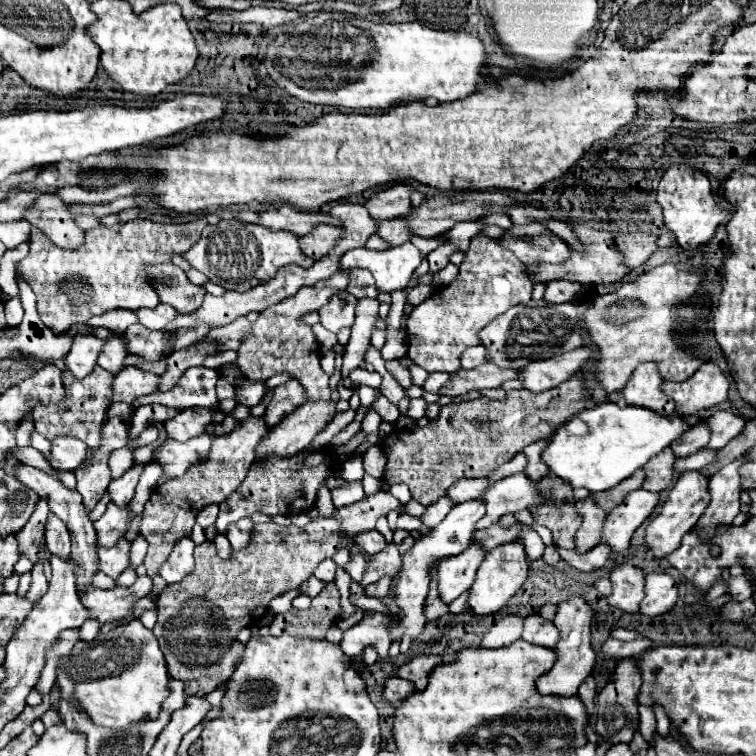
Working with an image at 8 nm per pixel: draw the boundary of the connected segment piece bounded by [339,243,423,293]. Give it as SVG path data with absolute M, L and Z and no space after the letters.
M403 243L385 251L373 251L367 247L347 251L341 255L341 269L363 267L369 269L381 291L391 293L395 289L407 289L413 271L421 265L423 255L413 243Z

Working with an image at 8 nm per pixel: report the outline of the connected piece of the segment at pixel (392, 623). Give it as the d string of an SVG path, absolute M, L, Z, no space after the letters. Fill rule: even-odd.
M377 612L364 615L357 625L343 633L340 647L345 655L351 658L361 655L366 646L375 647L379 657L387 657L391 635L397 629L399 629L399 621L393 617Z

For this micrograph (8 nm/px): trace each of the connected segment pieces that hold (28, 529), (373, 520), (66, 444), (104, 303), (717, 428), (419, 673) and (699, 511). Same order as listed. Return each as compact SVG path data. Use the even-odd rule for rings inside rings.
M33 511L33 515L29 517L27 525L23 527L23 547L21 547L21 553L29 553L33 559L35 559L35 553L41 551L43 547L43 541L45 541L45 535L43 535L43 527L45 527L45 515L49 511Z
M377 491L375 495L363 497L361 501L335 509L333 517L341 519L341 531L349 531L349 535L357 535L361 531L375 529L379 517L387 517L389 511L405 511L405 505L395 499L389 491Z
M59 437L51 443L49 463L61 471L75 471L87 459L89 447L75 437Z
M135 219L127 223L117 223L113 227L99 225L87 231L85 243L79 249L61 249L45 233L31 227L29 255L17 263L17 273L29 283L37 295L37 311L41 321L53 331L67 331L75 323L85 323L95 315L103 315L111 309L131 309L159 305L159 295L151 285L147 275L149 265L169 263L173 255L185 255L193 243L201 237L207 221L199 219L195 223L155 223L149 219ZM69 279L81 279L85 291L93 293L89 303L73 303L65 283Z
M719 411L719 413L711 415L707 421L711 427L711 441L707 447L711 447L711 449L725 447L733 437L737 437L743 431L743 427L747 423L741 415L735 415L731 411Z
M421 655L421 657L413 657L409 663L405 663L403 667L397 669L397 677L403 677L403 679L409 679L415 683L417 691L425 689L427 687L427 679L429 679L429 673L443 663L443 657L441 655Z
M687 471L677 479L675 487L669 491L667 499L663 501L659 513L653 517L653 521L649 521L649 525L645 529L645 543L655 553L657 559L669 555L671 551L675 551L679 547L681 537L689 529L695 527L695 523L703 515L705 507L709 505L709 501L711 501L711 497L709 497L709 479L701 471Z

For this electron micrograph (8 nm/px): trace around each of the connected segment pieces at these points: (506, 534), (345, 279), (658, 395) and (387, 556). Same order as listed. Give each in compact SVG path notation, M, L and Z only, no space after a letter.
M517 521L513 527L505 529L505 527L501 527L499 523L493 523L489 529L477 531L477 539L473 539L473 541L481 543L483 547L493 549L493 547L497 547L497 545L501 545L501 543L515 541L515 539L519 537L519 525L521 525L521 523Z
M337 271L329 279L319 281L311 287L301 287L301 291L297 291L297 295L283 299L281 303L277 303L273 307L267 307L261 313L261 317L253 323L251 333L245 335L243 345L237 351L239 357L237 357L235 365L241 367L243 375L251 381L261 381L261 379L273 377L275 373L287 371L287 373L295 375L299 379L299 383L307 389L309 401L331 399L329 375L319 365L319 357L321 357L319 343L317 343L311 327L307 323L303 323L303 317L309 311L317 311L325 303L329 303L329 299L337 291L343 291L349 285L349 279L351 279L351 271Z
M641 363L623 389L625 401L629 405L651 407L653 411L661 411L661 415L673 415L675 401L669 395L665 395L661 385L663 385L663 377L659 373L659 365Z
M395 531L393 535L393 543L389 543L381 553L377 553L373 557L373 561L367 563L367 573L363 575L363 581L361 581L361 587L367 587L369 583L375 583L379 581L381 577L393 577L401 571L401 567L395 567L395 565L401 565L401 557L399 557L399 545L401 541L409 535L409 531Z

